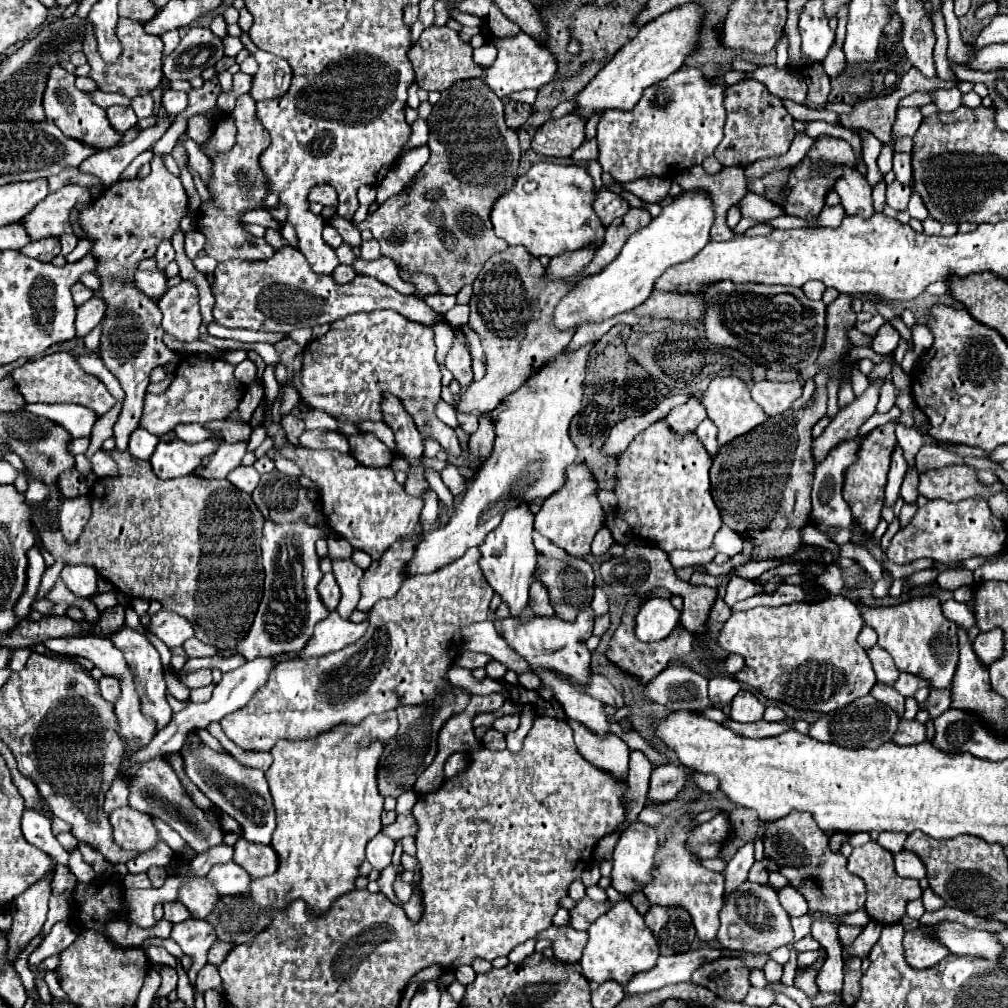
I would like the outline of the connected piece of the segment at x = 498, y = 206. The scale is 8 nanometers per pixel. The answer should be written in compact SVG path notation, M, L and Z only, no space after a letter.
M536 163L516 179L508 193L498 197L494 203L494 233L504 237L508 245L524 245L534 257L556 257L584 249L588 245L596 245L598 249L604 243L606 229L592 207L596 193L594 181L584 167Z

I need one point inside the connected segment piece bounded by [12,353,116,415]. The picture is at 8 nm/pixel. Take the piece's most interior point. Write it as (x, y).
(56, 378)

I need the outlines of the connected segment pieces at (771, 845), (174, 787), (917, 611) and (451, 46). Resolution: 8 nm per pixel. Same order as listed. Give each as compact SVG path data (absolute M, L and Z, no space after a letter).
M796 811L770 823L764 831L764 853L782 865L780 873L808 899L810 913L822 911L824 915L838 919L844 913L854 913L866 907L864 881L846 869L846 859L840 853L828 849L828 837L818 829L810 813Z
M154 757L152 761L144 763L140 769L132 771L134 779L130 783L130 807L136 811L142 811L146 815L156 815L160 817L164 823L168 823L174 831L178 831L182 835L182 839L196 851L206 851L212 845L222 843L222 833L212 827L206 817L204 811L200 807L196 807L190 797L186 795L184 787L180 785L176 773L172 771L172 767L166 763L164 757Z
M936 595L914 597L894 607L868 607L856 601L856 607L864 623L878 633L878 645L890 653L900 671L920 675L936 689L950 685L958 663L958 625L944 617Z
M434 25L434 27L424 29L416 45L412 45L412 49L408 51L408 57L414 65L416 83L424 91L444 91L458 79L470 79L470 77L482 75L482 69L472 59L472 47L464 43L460 35L448 29L446 25L444 27Z

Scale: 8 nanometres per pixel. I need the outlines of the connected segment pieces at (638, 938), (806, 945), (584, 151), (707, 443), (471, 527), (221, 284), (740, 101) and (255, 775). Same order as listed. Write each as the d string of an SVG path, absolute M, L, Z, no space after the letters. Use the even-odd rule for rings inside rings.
M622 899L614 903L608 913L598 917L590 929L588 929L588 943L584 947L580 965L582 973L592 983L604 983L606 979L616 979L618 983L626 983L634 973L648 971L656 965L658 959L658 943L652 935L652 931L646 929L642 915L636 911L636 907Z
M804 937L804 939L794 943L794 949L798 953L802 953L802 951L816 951L816 949L820 949L820 943L814 937Z
M590 139L590 141L584 141L576 153L572 153L572 159L574 161L592 161L598 157L598 145L596 145L596 139Z
M708 417L696 427L696 435L702 441L702 445L706 447L706 451L710 455L716 455L716 449L718 449L718 443L716 443L716 425Z
M592 345L578 349L572 355L560 353L554 361L538 369L518 391L508 395L502 411L496 415L494 451L476 481L470 483L468 493L456 505L448 525L426 533L416 547L416 555L408 569L414 573L430 573L456 561L470 547L484 543L484 537L502 521L504 511L520 503L516 491L524 491L524 501L532 503L536 497L548 497L564 485L564 469L574 463L576 447L568 437L570 419L580 411L582 383L588 351Z
M290 247L276 249L274 257L266 261L252 263L232 259L218 263L214 277L216 277L216 283L212 285L212 293L216 297L214 319L218 325L224 327L290 333L294 329L334 323L352 313L376 309L392 309L404 315L406 319L428 327L434 325L438 319L442 319L442 315L434 313L422 299L402 295L374 277L356 277L346 285L338 285L330 275L316 275L310 269L306 257L298 249ZM260 323L264 325L264 329L260 329Z
M740 81L728 87L724 97L724 107L728 113L724 139L716 147L716 159L728 167L748 167L750 163L764 159L764 157L778 157L784 155L794 139L794 119L782 105L782 99L772 95L760 81Z
M202 747L196 751L182 751L186 775L192 783L224 813L234 817L242 827L242 839L252 843L270 845L272 833L276 829L276 813L272 805L272 797L268 791L266 775L258 769L250 769L240 765L234 757L226 753L216 753L210 747Z

